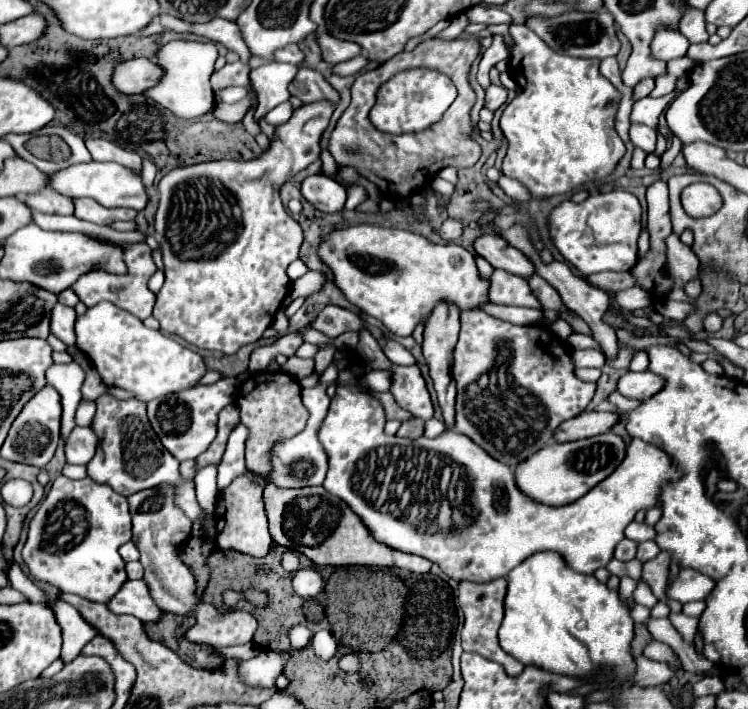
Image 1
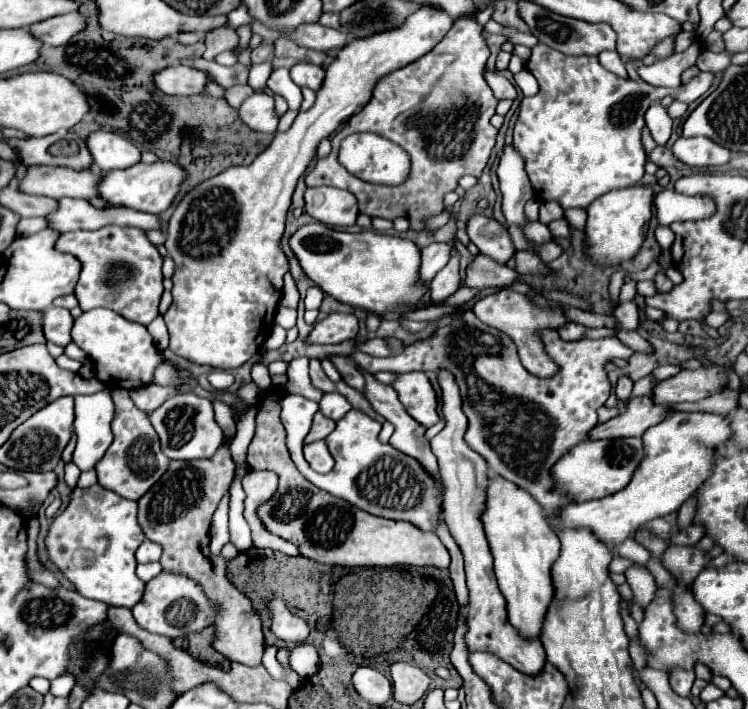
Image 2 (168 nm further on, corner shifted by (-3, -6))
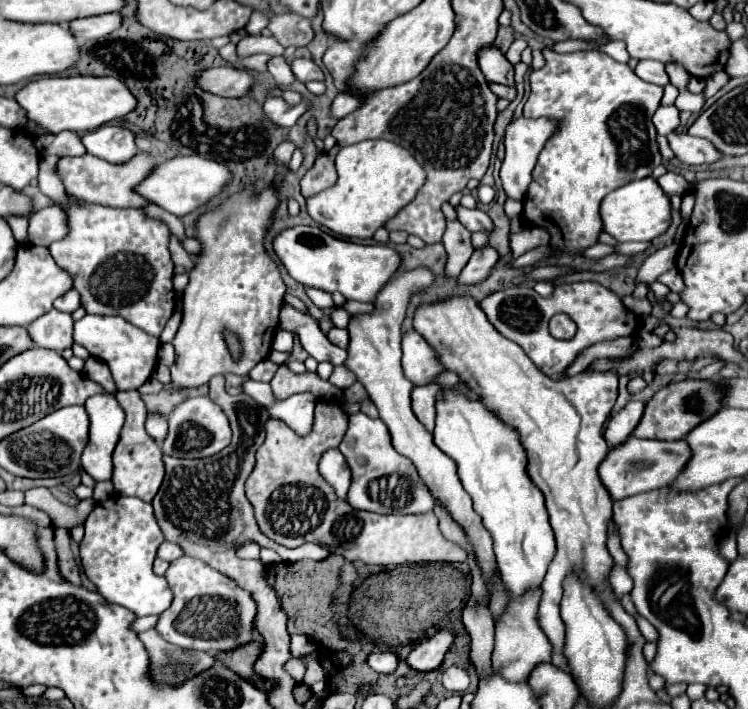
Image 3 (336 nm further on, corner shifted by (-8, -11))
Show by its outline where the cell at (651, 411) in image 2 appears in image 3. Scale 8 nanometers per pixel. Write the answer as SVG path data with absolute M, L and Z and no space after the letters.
M686 378L682 382L670 384L654 394L654 398L646 404L644 416L634 430L636 438L652 438L652 440L680 440L690 430L694 430L700 422L714 416L724 408L726 386L720 380L692 380Z

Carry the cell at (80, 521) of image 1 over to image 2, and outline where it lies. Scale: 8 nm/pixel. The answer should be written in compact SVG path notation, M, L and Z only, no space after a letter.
M91 485L87 489L75 487L71 491L69 505L65 509L61 509L49 525L49 531L45 537L45 547L47 547L49 561L55 565L55 569L59 569L63 573L65 579L69 579L75 585L79 595L83 595L87 599L103 601L107 605L131 609L135 603L139 603L139 599L143 595L143 587L145 587L145 583L135 575L137 563L133 557L137 547L143 541L145 541L145 535L137 523L137 501L123 499L115 491L109 491L101 485Z

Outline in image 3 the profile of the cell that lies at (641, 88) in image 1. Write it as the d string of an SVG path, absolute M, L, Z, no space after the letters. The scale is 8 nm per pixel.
M640 60L634 68L634 72L646 80L646 82L652 82L652 84L658 84L658 86L666 86L670 82L666 70L664 70L664 64L656 62L656 60Z

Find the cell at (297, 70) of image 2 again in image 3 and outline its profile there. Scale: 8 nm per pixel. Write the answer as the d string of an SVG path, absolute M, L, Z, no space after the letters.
M296 58L296 60L292 60L290 68L292 68L294 76L296 76L298 80L302 80L302 82L322 80L322 78L324 78L320 66L318 66L312 58Z

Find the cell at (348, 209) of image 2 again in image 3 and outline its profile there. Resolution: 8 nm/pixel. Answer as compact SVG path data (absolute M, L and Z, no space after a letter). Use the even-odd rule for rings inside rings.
M376 139L344 146L335 158L338 179L334 186L308 198L308 214L328 230L348 238L372 238L378 228L392 220L408 200L414 200L426 182L426 172L402 146ZM366 176L378 176L366 178Z

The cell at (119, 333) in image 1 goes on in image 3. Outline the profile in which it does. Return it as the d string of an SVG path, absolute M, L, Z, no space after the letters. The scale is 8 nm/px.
M86 314L78 322L74 322L74 340L84 346L94 358L104 360L110 366L118 390L138 390L150 378L156 366L156 338L116 316Z

